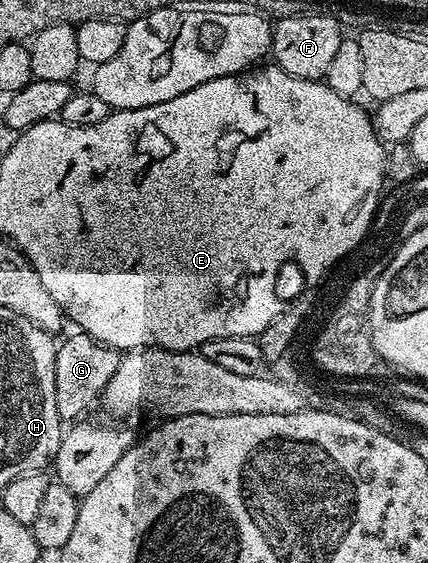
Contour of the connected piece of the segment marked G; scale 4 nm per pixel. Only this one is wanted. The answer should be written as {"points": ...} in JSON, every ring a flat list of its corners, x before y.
{"points":[[74,331,74,336,69,336,65,341,57,344,57,357,55,358,55,406,59,410,59,418,63,422,77,422,88,410,89,406,100,399,107,382,111,382,111,374,119,366,122,353,115,348,108,348,106,344,100,344,95,338,91,338,86,332]]}

